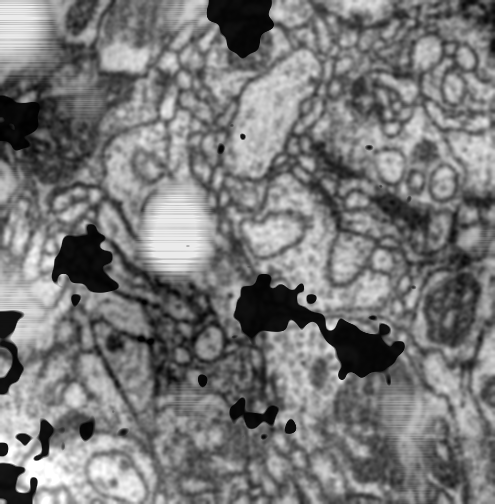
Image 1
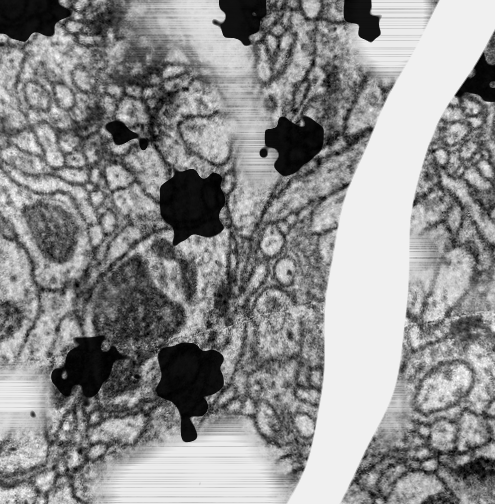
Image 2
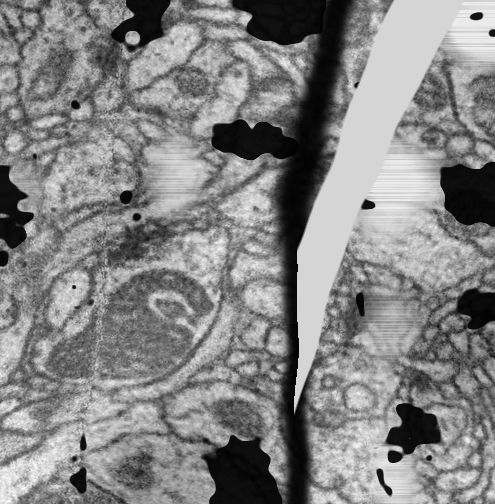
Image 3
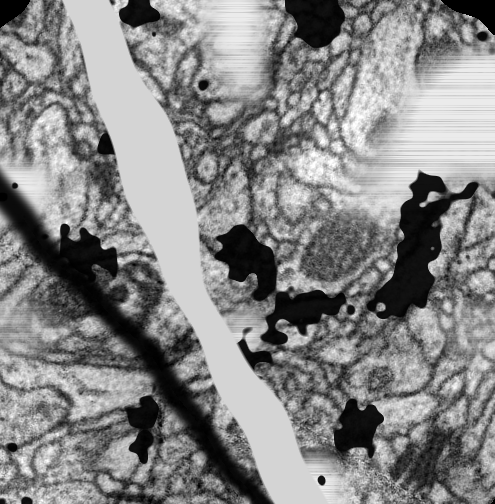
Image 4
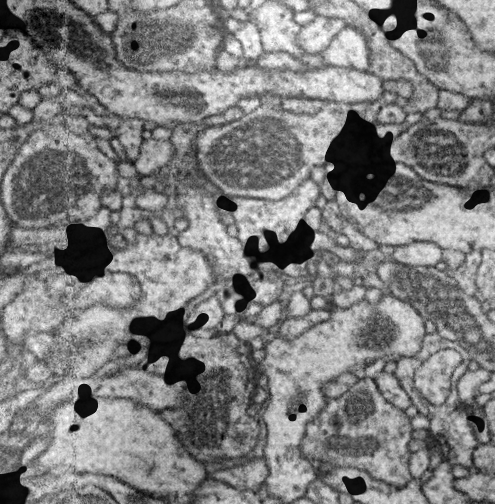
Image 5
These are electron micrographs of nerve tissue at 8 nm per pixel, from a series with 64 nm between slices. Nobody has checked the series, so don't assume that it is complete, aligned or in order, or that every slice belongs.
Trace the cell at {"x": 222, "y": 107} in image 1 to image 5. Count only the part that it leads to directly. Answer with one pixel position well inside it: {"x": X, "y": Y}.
{"x": 444, "y": 151}

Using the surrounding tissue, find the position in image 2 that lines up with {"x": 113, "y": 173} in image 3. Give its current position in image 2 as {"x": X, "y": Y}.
{"x": 276, "y": 309}

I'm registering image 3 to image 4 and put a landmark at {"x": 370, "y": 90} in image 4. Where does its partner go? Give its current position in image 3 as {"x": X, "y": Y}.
{"x": 395, "y": 254}

